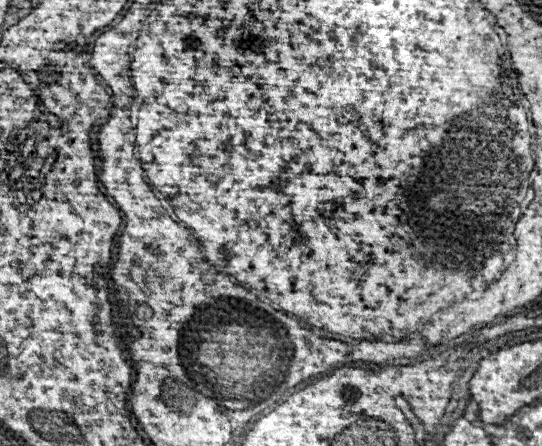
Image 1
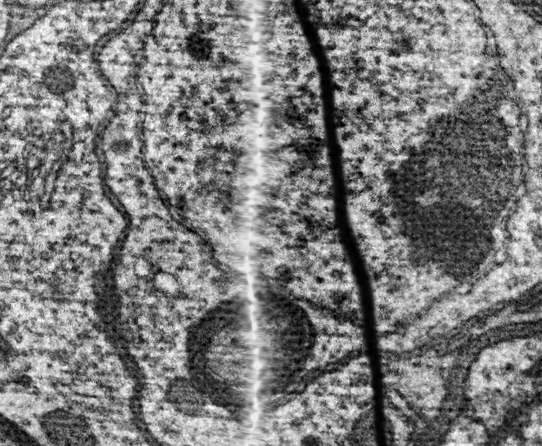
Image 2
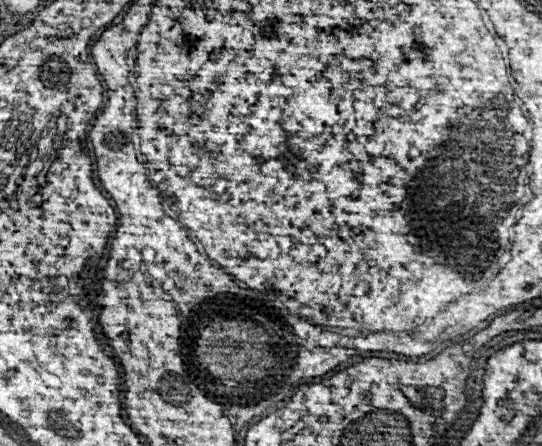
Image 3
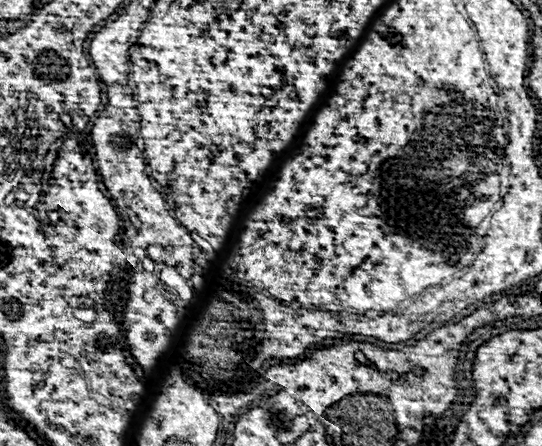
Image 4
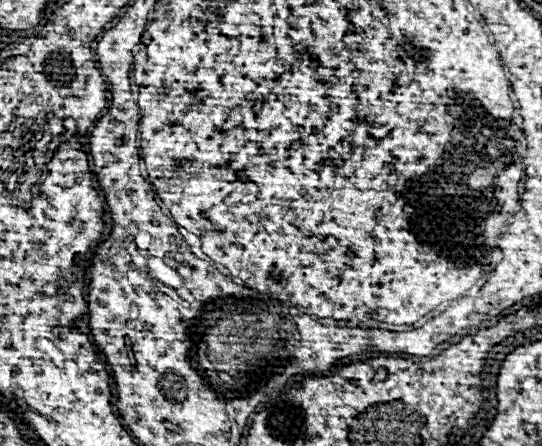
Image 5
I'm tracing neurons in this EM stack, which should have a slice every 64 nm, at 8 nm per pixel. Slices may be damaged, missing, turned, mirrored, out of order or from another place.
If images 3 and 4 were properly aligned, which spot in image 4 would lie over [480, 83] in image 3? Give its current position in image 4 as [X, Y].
[456, 69]

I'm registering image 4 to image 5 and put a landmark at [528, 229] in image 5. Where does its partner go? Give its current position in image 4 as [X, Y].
[509, 218]

